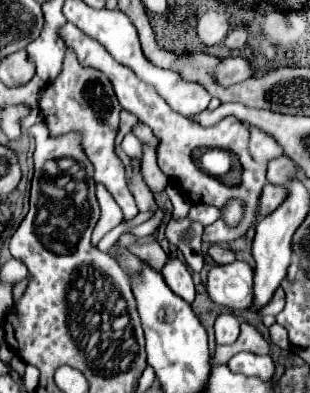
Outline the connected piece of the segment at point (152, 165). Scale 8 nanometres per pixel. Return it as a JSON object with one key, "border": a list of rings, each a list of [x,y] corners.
{"border":[[[142,143],[142,175],[153,194],[157,195],[165,191],[169,178],[160,170],[156,160],[156,151],[149,145]]]}

